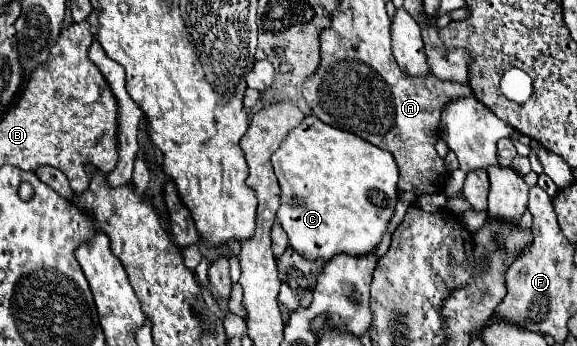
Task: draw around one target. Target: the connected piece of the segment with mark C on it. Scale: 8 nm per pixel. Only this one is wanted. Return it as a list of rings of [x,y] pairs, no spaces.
[[[311,114],[289,132],[271,162],[281,186],[277,220],[285,228],[291,248],[307,260],[325,262],[343,252],[365,256],[375,250],[399,202],[399,168],[389,152],[323,124]]]

